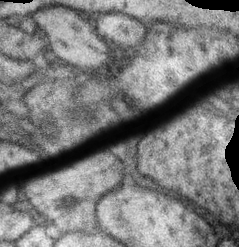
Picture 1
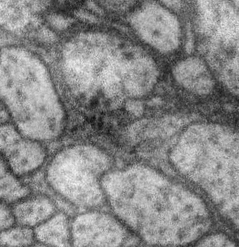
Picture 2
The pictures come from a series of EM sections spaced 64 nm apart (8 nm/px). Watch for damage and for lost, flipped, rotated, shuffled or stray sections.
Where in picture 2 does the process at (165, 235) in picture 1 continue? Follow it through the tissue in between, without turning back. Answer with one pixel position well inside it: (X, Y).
(163, 215)

